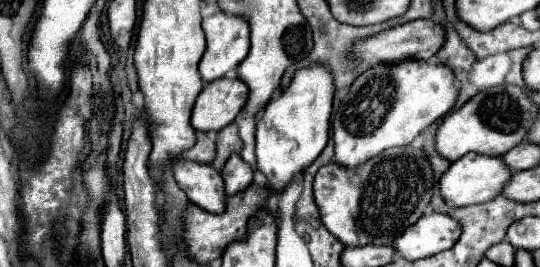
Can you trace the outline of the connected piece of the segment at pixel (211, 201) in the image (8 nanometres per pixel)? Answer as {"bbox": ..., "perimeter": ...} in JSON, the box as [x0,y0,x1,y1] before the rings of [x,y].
{"bbox":[174,160,228,214],"perimeter":[[[176,160],[174,178],[192,204],[210,214],[222,214],[222,210],[226,210],[228,196],[224,192],[224,180],[210,164]]]}

